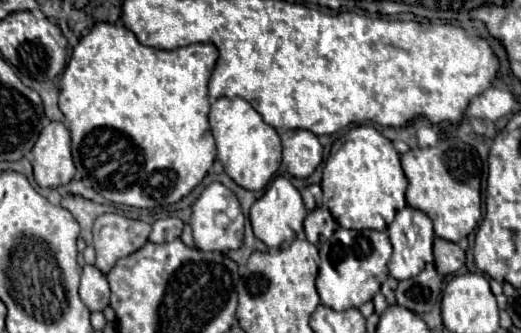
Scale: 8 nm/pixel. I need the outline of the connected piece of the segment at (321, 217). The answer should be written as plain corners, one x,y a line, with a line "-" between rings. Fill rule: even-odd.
325,207
313,209
304,220
304,232
307,235
307,241
317,247
317,253
319,253
319,245
329,241
337,228
338,223
332,215
329,215
329,211

